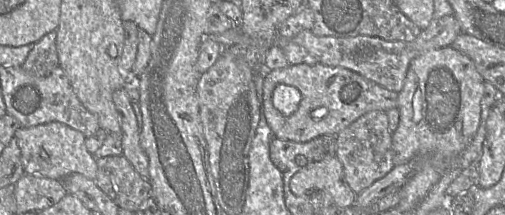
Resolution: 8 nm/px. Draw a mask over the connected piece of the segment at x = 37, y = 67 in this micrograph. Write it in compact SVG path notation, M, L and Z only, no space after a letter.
M52 31L33 45L22 68L33 76L47 77L58 66L56 31Z

